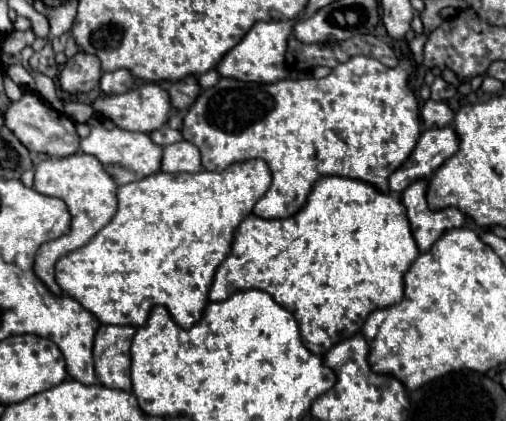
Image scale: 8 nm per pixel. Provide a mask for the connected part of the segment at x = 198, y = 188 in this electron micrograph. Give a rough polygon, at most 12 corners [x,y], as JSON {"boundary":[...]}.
{"boundary":[[253,158],[119,186],[55,280],[103,324],[199,322]]}

